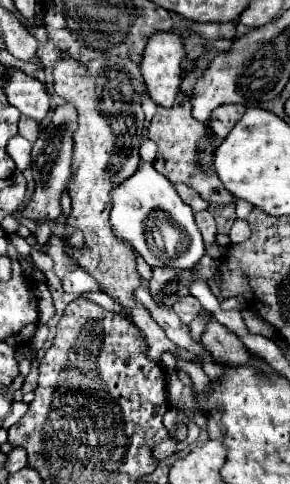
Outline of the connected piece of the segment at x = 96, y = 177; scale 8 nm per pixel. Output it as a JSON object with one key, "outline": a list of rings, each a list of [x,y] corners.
{"outline":[[[60,57],[56,67],[54,67],[54,91],[58,95],[62,95],[66,101],[74,103],[80,115],[78,121],[78,129],[74,135],[74,161],[72,161],[72,177],[68,183],[68,193],[72,199],[72,213],[66,221],[66,233],[70,233],[72,229],[82,229],[84,231],[84,243],[86,243],[86,251],[68,251],[66,253],[70,257],[74,257],[78,261],[80,267],[88,269],[96,281],[100,283],[100,287],[112,297],[116,299],[128,313],[130,313],[130,321],[142,331],[142,335],[146,337],[148,343],[148,357],[154,359],[156,363],[160,363],[160,355],[166,349],[174,349],[174,343],[164,335],[164,331],[158,327],[158,323],[150,317],[150,313],[132,299],[134,289],[140,285],[140,275],[136,273],[136,253],[132,251],[132,247],[128,247],[128,243],[120,243],[120,239],[116,239],[116,235],[112,235],[112,225],[110,225],[110,197],[108,191],[116,185],[122,183],[124,179],[128,179],[140,165],[140,143],[142,143],[142,133],[144,133],[144,111],[142,111],[142,103],[140,99],[144,95],[148,95],[148,89],[144,89],[144,77],[140,75],[140,65],[134,63],[128,57],[102,57],[102,59],[94,59],[86,65],[76,63],[74,59],[64,59]]]}

